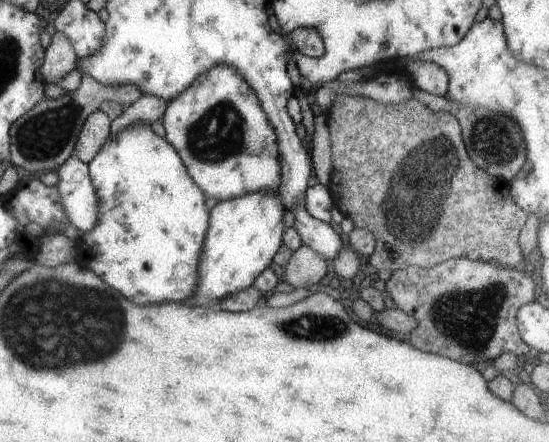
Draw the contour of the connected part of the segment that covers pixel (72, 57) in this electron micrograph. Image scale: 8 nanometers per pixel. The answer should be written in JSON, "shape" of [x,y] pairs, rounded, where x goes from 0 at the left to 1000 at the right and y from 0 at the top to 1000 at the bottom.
{"shape":[[[102,70],[95,79],[93,95],[82,113],[73,163],[86,188],[102,188],[113,172],[137,156],[142,127],[129,93],[113,72]]]}

